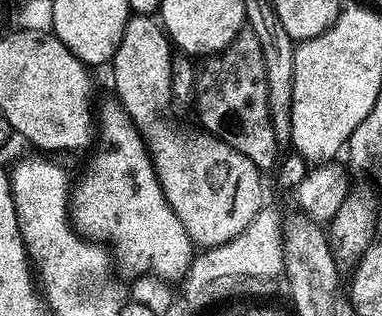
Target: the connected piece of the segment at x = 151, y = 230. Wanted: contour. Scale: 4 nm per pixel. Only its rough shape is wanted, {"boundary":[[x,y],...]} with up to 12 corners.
{"boundary":[[118,99],[69,223],[128,278],[182,281],[191,239]]}

